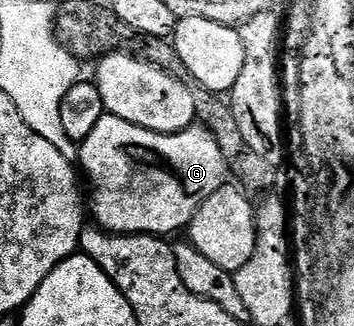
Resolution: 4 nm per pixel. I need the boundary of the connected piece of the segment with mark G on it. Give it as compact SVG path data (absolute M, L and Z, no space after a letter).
M105 113L94 124L94 132L79 143L80 161L88 178L92 181L90 214L96 217L95 225L110 234L154 234L172 236L175 230L183 231L202 203L214 196L230 178L226 160L218 146L218 140L206 126L193 124L177 134L159 134L141 126L130 124L118 116Z

